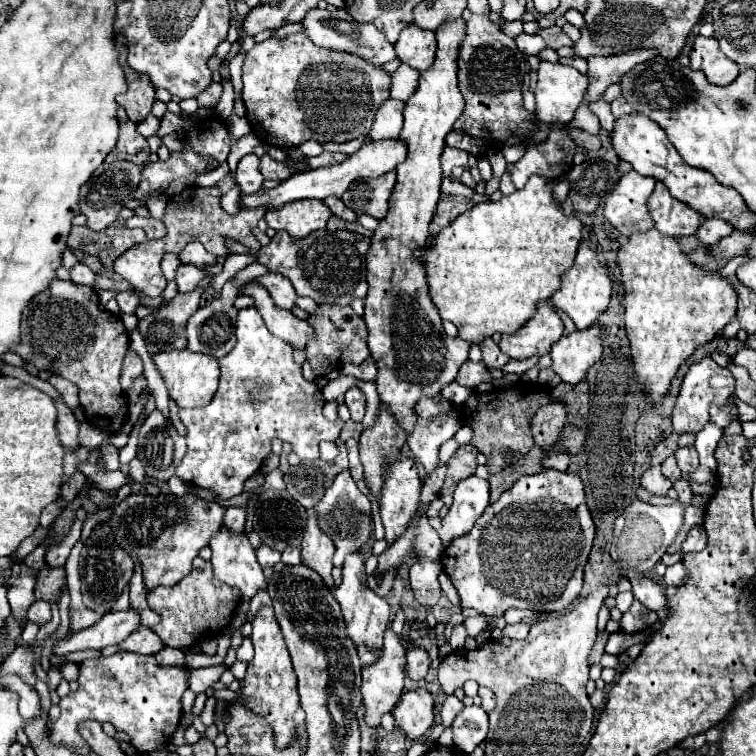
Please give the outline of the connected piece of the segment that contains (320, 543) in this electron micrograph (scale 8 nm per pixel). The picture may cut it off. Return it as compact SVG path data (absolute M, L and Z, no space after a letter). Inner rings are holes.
M310 515L302 537L302 563L314 569L330 589L334 589L332 555L334 555L334 543L320 531L316 517Z

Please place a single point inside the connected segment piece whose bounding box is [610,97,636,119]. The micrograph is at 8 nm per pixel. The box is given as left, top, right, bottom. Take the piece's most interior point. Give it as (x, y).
(620, 108)

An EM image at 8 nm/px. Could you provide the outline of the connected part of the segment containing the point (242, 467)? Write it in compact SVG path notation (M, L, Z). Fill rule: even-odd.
M248 307L248 309L238 311L236 337L238 337L236 347L218 361L220 363L220 385L218 385L218 391L216 391L212 403L206 407L200 407L200 409L180 409L178 411L180 421L188 429L188 435L186 435L188 451L182 459L182 463L178 465L176 475L184 483L214 491L222 499L230 499L230 497L242 493L244 481L262 467L264 457L270 453L272 439L278 437L278 439L290 443L292 451L300 459L314 461L320 457L318 443L320 441L336 441L342 431L342 425L344 425L340 419L336 419L336 421L324 419L322 407L324 407L326 399L324 399L320 387L316 383L310 383L304 379L302 367L294 363L292 345L284 343L284 339L272 335L266 329L266 325L256 309ZM226 467L234 469L234 477L230 477L230 479L224 477Z

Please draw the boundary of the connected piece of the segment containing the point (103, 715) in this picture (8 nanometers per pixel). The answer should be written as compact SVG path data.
M126 651L112 657L84 661L80 663L78 693L70 693L60 699L62 715L54 723L52 739L72 745L80 755L88 755L90 747L80 739L76 727L84 719L96 719L100 723L110 721L116 731L128 733L132 747L140 755L162 749L180 725L180 697L188 687L188 677L190 671L186 667L162 667L152 655L136 655Z

